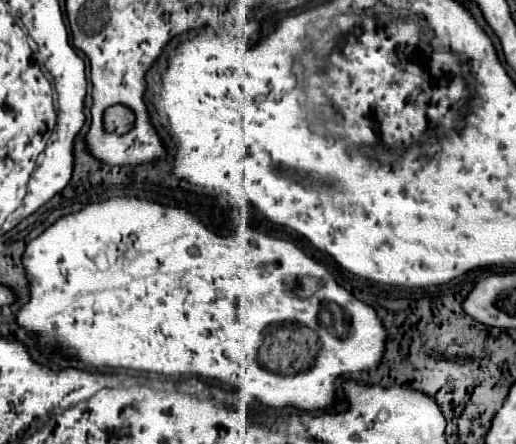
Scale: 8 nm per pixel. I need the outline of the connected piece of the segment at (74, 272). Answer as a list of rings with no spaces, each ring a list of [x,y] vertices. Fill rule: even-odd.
[[[135,197],[107,199],[103,203],[91,203],[85,209],[81,209],[79,213],[61,217],[43,235],[33,239],[25,249],[23,265],[25,265],[25,271],[27,271],[27,279],[31,283],[31,301],[25,307],[21,307],[21,311],[17,313],[17,323],[21,327],[25,327],[29,333],[39,333],[41,345],[45,345],[45,343],[61,345],[65,353],[69,353],[69,355],[73,355],[73,357],[77,357],[77,359],[81,359],[81,361],[85,361],[87,365],[93,365],[93,367],[109,365],[109,367],[127,367],[127,369],[151,371],[151,373],[159,373],[159,375],[187,375],[189,373],[189,375],[219,379],[219,381],[239,389],[243,405],[251,405],[251,403],[259,401],[259,403],[269,405],[269,407],[291,405],[291,407],[299,407],[299,409],[305,409],[305,411],[329,407],[335,401],[335,393],[333,393],[335,381],[341,375],[347,375],[347,373],[375,369],[381,361],[383,351],[385,351],[387,333],[385,333],[377,313],[369,305],[365,305],[363,301],[355,299],[349,291],[339,287],[335,283],[333,275],[323,265],[315,263],[301,249],[297,249],[291,241],[277,238],[267,232],[257,231],[255,227],[251,227],[247,223],[239,225],[231,235],[219,237],[213,231],[209,231],[193,213],[189,213],[181,207],[163,207],[159,203],[151,203],[151,201],[143,201],[143,199],[135,199]],[[273,323],[299,323],[299,325],[305,325],[313,331],[319,331],[321,349],[319,349],[317,361],[311,369],[307,369],[299,375],[285,375],[283,377],[283,375],[273,373],[273,371],[259,365],[259,361],[257,361],[259,347],[263,345],[263,337]]]

